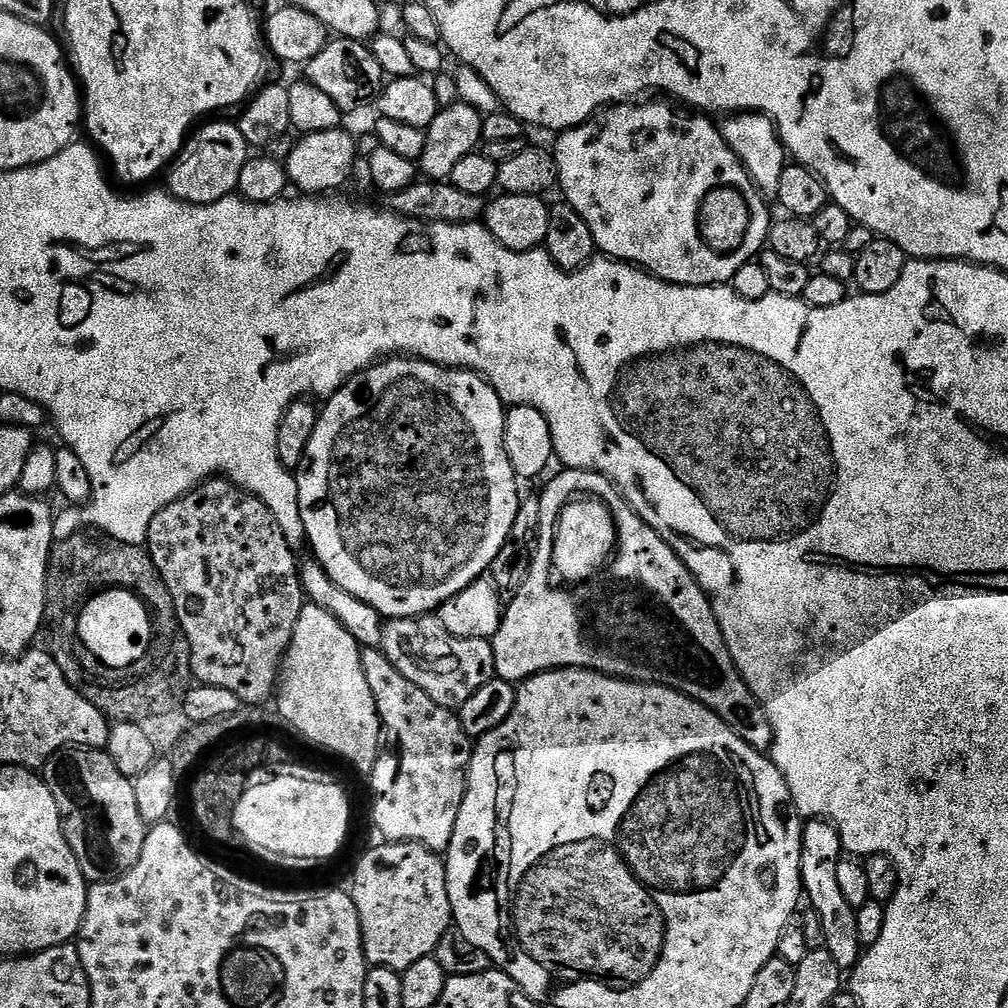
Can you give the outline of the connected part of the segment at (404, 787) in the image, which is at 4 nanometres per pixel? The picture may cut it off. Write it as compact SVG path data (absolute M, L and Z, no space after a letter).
M380 648L363 649L360 653L360 661L362 662L362 670L366 674L366 683L370 685L370 694L374 694L374 702L380 715L380 727L382 729L380 756L376 759L376 765L372 767L370 773L372 792L376 795L376 801L372 804L372 820L376 823L377 830L384 835L381 837L385 841L398 844L421 844L426 846L431 852L437 854L447 853L450 842L454 838L454 826L458 822L458 810L462 810L462 802L468 789L468 767L472 761L473 741L462 730L459 715L451 708L438 706L438 702L434 702L434 698L430 698L422 690L418 690L418 686L414 686L414 682L402 678L402 674L394 664L384 657L383 651Z

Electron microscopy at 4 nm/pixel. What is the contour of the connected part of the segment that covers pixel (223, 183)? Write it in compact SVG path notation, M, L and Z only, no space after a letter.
M239 123L208 124L196 137L187 141L178 159L167 169L167 191L182 202L213 204L239 189L242 166L250 159L250 146L242 138Z

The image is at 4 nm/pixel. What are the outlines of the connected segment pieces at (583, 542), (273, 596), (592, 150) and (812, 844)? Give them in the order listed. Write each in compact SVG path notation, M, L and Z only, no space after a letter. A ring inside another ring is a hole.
M577 468L560 470L560 473L549 482L544 488L544 493L538 496L540 501L540 531L534 540L534 555L532 563L523 577L522 583L515 589L512 601L507 601L506 607L502 612L502 619L496 635L491 637L492 649L494 650L494 662L496 663L496 676L502 680L513 682L523 682L530 676L537 676L539 672L550 672L558 668L585 668L587 672L600 672L604 676L617 676L619 680L633 680L635 684L661 684L663 688L672 688L675 692L680 692L683 696L689 696L691 700L697 700L702 706L706 706L715 716L722 718L746 746L754 750L767 753L772 746L772 727L768 721L768 716L764 713L764 707L756 701L756 696L750 690L750 686L740 676L736 668L736 663L732 661L730 650L724 641L724 635L720 629L720 623L716 621L716 615L712 609L712 601L708 599L700 588L700 583L690 574L690 570L674 554L674 550L655 532L648 523L646 523L639 514L635 512L624 501L624 496L616 489L615 484L611 484L607 478L597 472L583 472ZM583 496L596 496L596 512L600 516L612 516L608 528L587 528L586 525L580 524L577 528L560 528L560 523L564 520L564 511L571 506L575 500L580 500ZM592 552L601 552L601 556L592 556L588 564L594 571L608 572L612 580L564 580L564 572L572 576L579 566L579 556L588 556Z
M213 478L205 480L200 487L192 489L173 504L165 506L158 514L154 514L148 531L146 551L152 557L158 574L162 574L172 595L174 619L183 639L188 641L188 655L192 658L193 677L200 684L209 684L210 686L218 686L222 690L230 690L230 694L239 698L241 705L264 706L260 704L266 703L267 700L269 703L277 691L280 666L284 655L288 653L288 647L294 638L294 626L298 626L298 618L306 603L306 588L305 585L300 585L300 568L296 565L295 554L292 553L295 551L293 545L286 542L280 529L279 520L274 518L274 514L270 514L267 506L256 496L251 496L243 488L237 488L230 480Z
M664 98L652 99L656 100L649 104L625 102L601 108L586 123L559 133L554 147L559 191L564 191L563 199L584 219L586 226L590 226L596 247L605 257L623 260L625 264L643 268L667 284L680 284L683 288L727 285L742 266L753 263L765 251L768 231L774 223L774 216L768 213L769 201L761 196L743 162L723 141L719 127L711 124L707 115ZM734 180L742 180L740 190L748 194L752 220L756 222L752 222L750 240L740 250L738 258L720 262L710 254L710 242L702 240L702 232L698 230L698 212L714 184L728 182L734 186Z
M808 822L803 825L803 829L800 859L800 882L803 895L807 903L808 900L812 903L811 911L818 914L824 931L824 947L828 949L830 958L838 962L841 970L851 970L860 960L862 945L858 938L856 909L850 906L850 902L846 902L846 897L838 887L838 862L844 852L840 835L836 827L827 822Z

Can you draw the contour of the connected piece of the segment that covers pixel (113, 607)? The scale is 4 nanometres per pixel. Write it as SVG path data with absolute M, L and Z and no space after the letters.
M113 586L109 592L100 592L94 596L85 603L84 609L78 614L81 642L88 647L90 655L97 656L108 668L128 668L131 664L138 663L147 654L152 640L154 641L154 620L148 607L135 592L119 586Z

